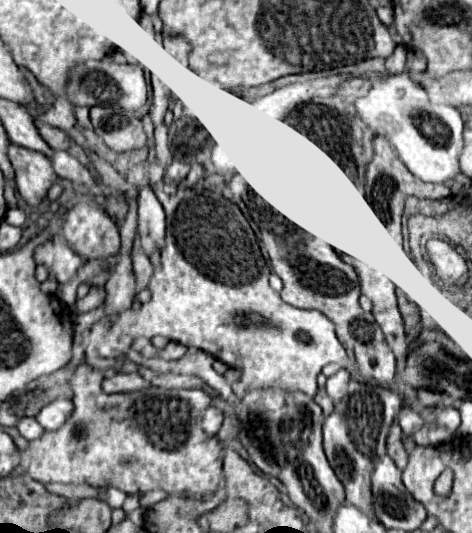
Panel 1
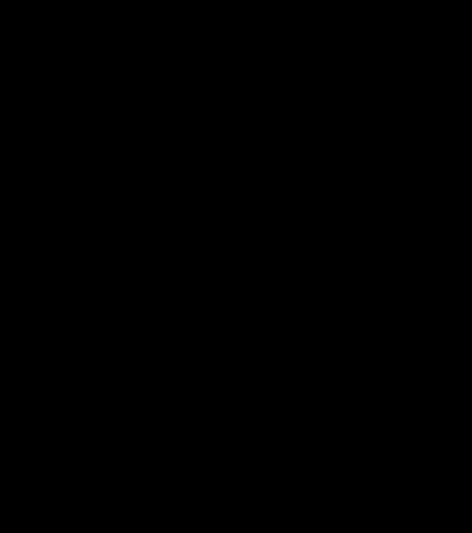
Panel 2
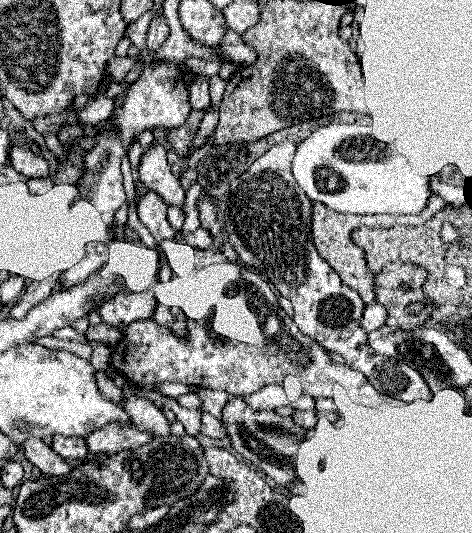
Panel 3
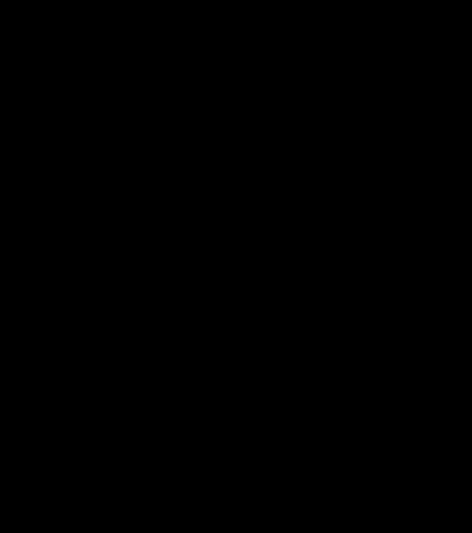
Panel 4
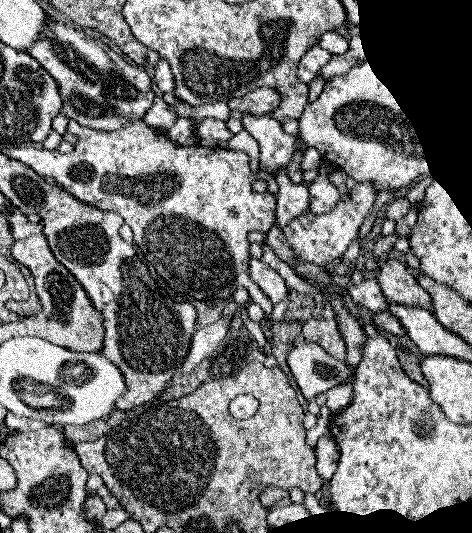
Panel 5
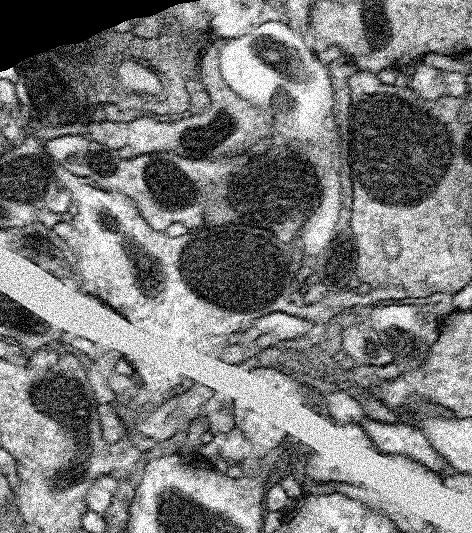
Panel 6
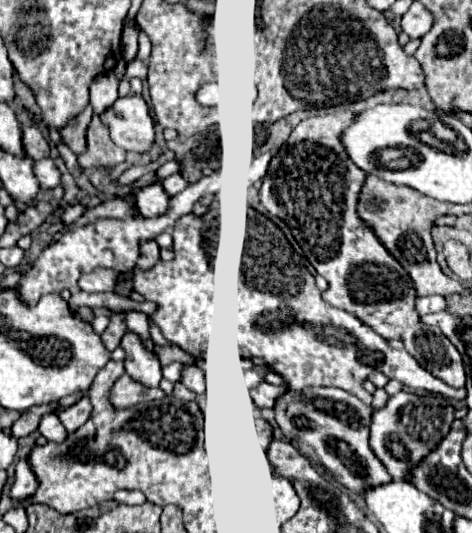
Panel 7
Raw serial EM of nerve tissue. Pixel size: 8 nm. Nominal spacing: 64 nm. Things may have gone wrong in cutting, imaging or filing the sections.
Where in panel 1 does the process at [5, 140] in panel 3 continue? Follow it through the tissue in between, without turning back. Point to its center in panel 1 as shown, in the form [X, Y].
[23, 133]

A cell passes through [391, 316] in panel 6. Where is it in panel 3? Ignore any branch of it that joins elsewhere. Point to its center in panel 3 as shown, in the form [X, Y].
[153, 171]

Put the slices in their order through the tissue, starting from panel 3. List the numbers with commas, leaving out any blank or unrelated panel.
3, 7, 5, 6, 1

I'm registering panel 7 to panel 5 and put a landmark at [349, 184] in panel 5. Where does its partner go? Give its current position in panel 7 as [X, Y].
[63, 290]

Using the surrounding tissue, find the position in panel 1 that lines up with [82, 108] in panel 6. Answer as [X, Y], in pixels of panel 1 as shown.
[419, 338]

